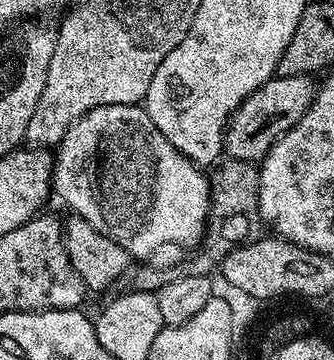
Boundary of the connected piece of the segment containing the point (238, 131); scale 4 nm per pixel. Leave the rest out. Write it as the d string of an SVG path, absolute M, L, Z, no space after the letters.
M308 75L272 77L235 108L225 126L224 154L257 165L265 154L307 113L315 94L314 80Z

